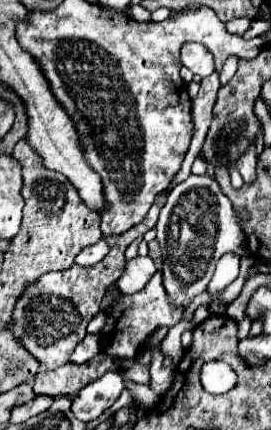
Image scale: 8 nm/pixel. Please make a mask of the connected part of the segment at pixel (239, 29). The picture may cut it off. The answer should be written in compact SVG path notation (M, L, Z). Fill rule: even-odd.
M235 18L235 20L227 22L225 26L227 26L227 32L231 32L231 34L237 34L237 36L243 36L243 34L247 32L249 24L251 24L251 22L249 22L247 18Z

